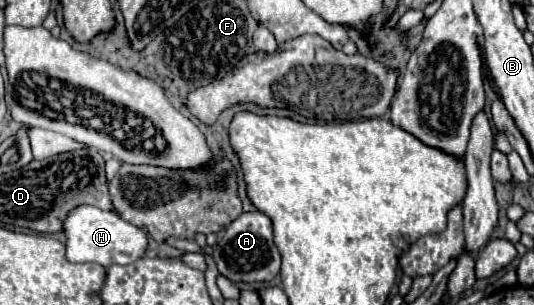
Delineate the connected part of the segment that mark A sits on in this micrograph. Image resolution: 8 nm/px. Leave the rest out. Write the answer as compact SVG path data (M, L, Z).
M241 213L221 235L213 249L213 259L223 277L245 283L269 283L281 269L281 253L273 241L273 223L261 213Z

